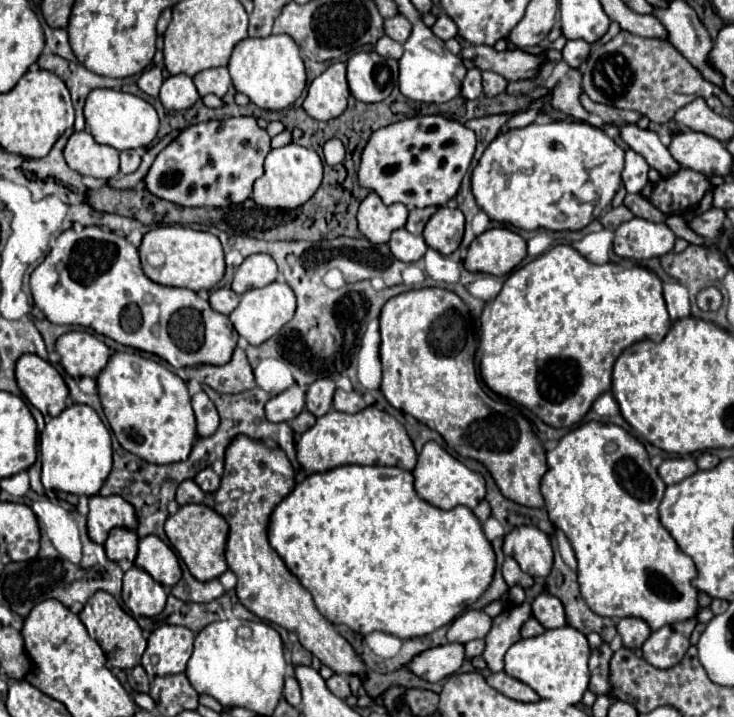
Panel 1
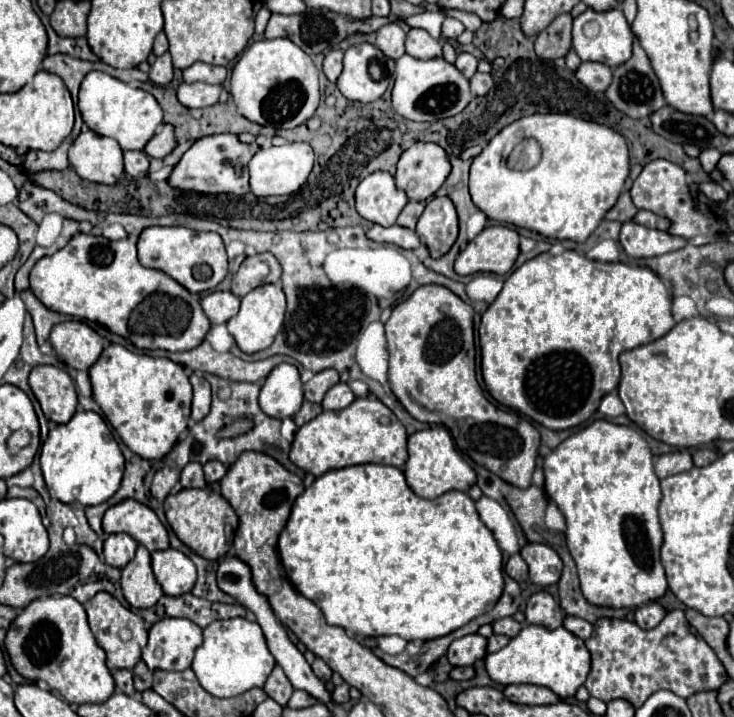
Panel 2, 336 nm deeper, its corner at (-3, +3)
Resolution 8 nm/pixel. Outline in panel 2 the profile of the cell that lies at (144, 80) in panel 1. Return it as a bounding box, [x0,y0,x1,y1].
[149,52,173,86]

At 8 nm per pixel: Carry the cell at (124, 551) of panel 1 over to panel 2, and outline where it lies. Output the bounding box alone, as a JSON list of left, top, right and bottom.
[103,534,137,568]

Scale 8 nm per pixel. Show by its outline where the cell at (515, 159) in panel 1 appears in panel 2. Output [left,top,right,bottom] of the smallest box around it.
[469,113,629,242]

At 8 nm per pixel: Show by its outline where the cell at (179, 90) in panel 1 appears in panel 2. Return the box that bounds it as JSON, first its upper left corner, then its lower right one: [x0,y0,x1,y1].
[177,82,223,108]

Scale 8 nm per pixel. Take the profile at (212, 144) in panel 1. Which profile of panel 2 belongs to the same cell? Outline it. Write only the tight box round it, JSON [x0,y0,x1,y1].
[169,134,253,194]

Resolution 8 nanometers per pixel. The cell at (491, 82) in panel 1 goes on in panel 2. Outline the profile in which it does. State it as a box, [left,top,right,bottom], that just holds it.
[471,72,493,96]

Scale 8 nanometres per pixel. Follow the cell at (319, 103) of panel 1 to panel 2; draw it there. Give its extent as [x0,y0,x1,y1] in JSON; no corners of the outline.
[323,50,343,82]

